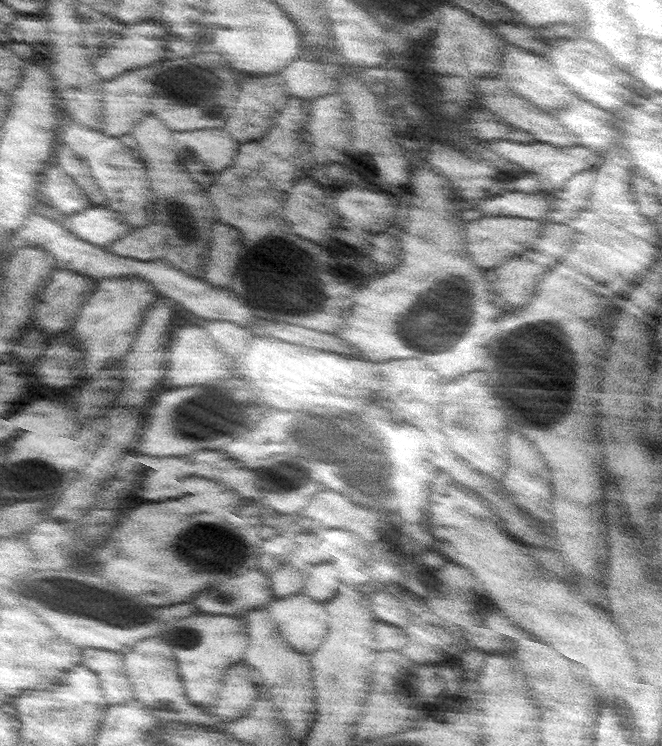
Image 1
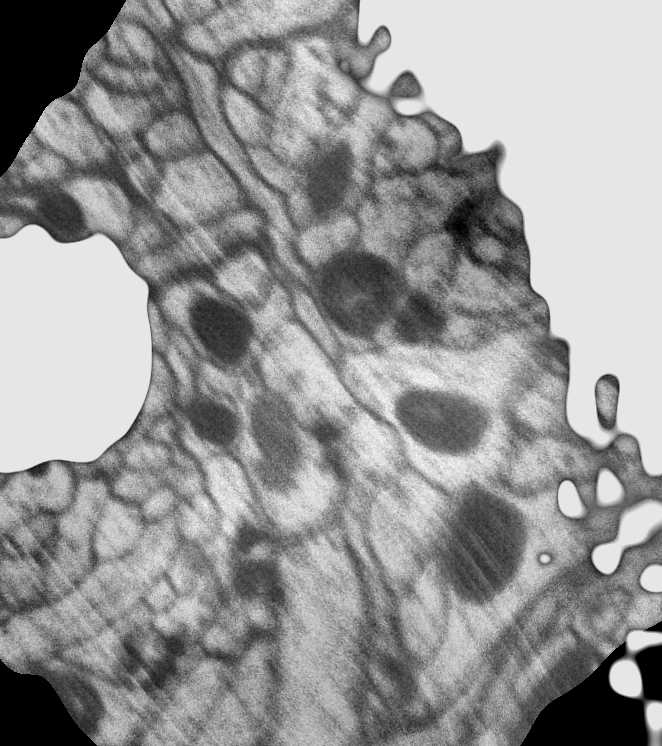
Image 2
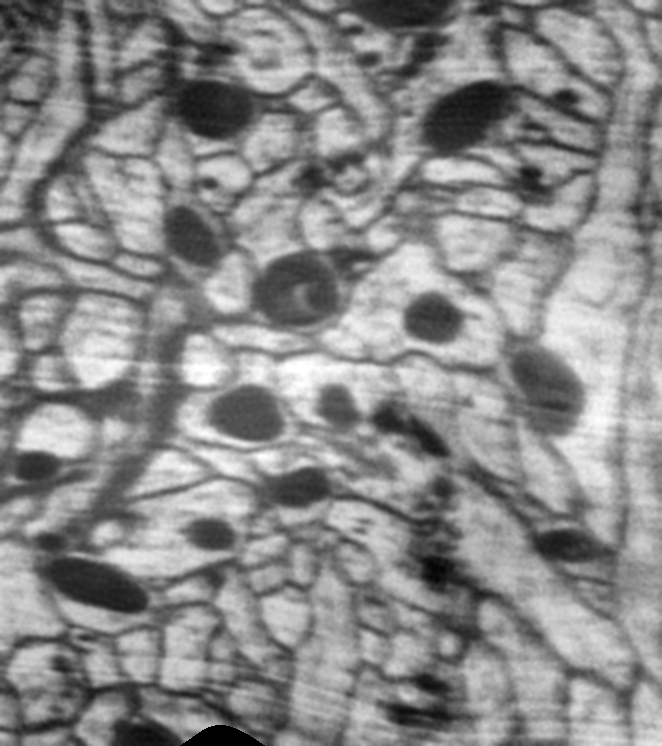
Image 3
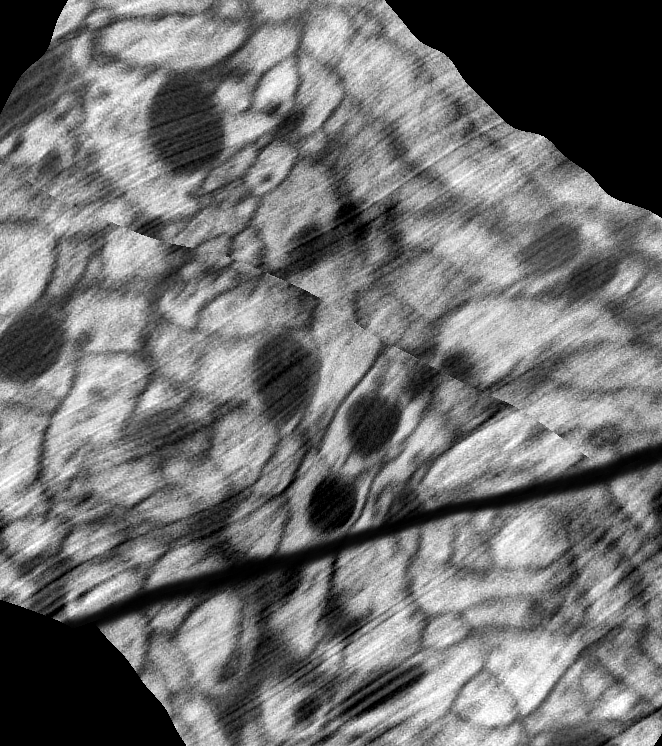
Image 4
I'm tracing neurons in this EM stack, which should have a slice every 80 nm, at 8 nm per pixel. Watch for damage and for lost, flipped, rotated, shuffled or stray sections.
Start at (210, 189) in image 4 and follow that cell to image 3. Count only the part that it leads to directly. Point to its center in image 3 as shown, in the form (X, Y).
(459, 172)

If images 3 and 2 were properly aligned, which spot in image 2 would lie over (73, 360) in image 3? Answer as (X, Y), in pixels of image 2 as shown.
(158, 179)

